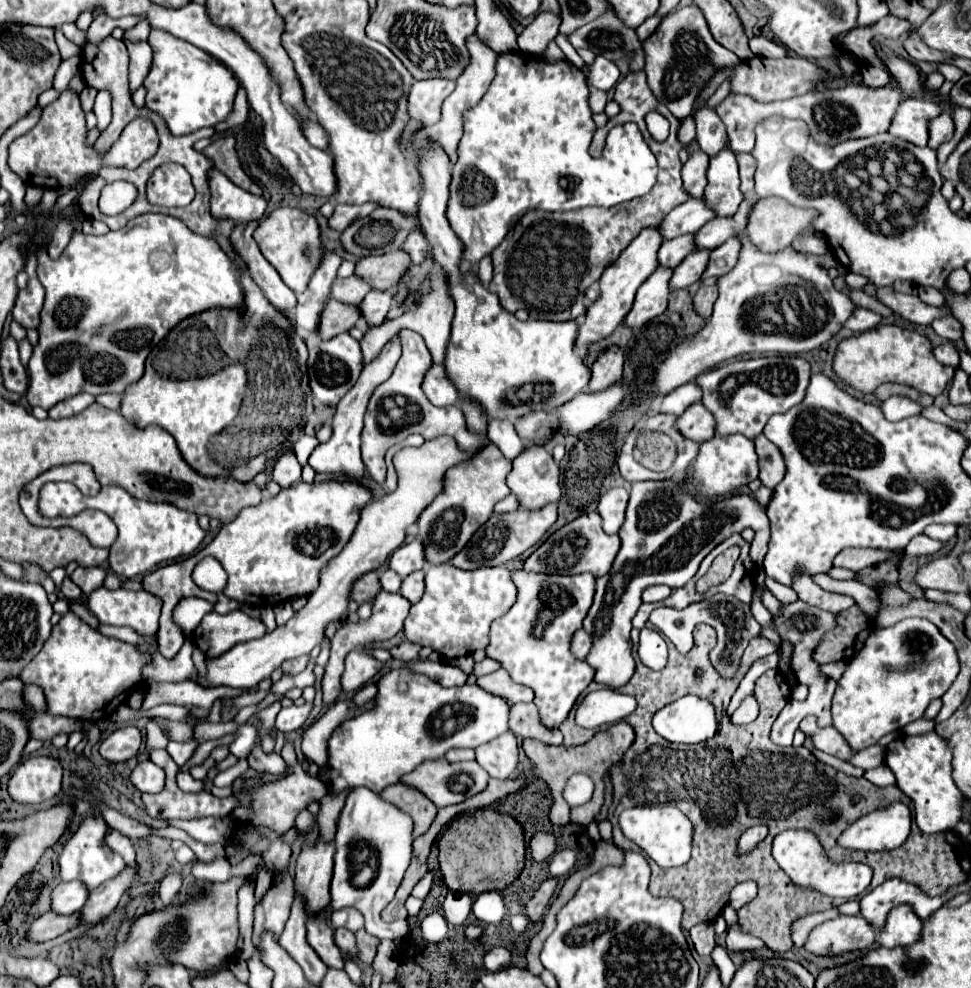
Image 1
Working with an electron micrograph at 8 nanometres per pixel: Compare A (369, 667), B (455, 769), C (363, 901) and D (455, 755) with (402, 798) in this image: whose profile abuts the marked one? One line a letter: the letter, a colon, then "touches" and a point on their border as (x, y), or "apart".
A: apart
B: touches (419, 792)
C: touches (399, 810)
D: apart

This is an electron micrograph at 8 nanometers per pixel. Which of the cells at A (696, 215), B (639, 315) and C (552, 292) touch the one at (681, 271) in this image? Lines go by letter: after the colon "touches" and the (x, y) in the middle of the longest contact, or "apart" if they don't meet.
A: apart
B: touches (669, 281)
C: apart

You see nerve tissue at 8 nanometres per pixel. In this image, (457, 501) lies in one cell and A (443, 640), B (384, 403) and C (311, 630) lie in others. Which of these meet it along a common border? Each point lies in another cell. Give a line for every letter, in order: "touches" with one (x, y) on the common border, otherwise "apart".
A: touches (438, 564)
B: touches (482, 447)
C: touches (441, 485)

